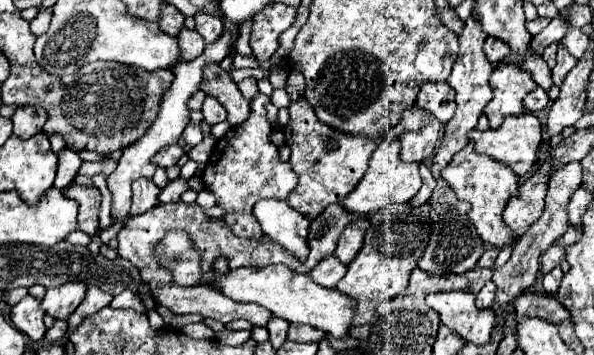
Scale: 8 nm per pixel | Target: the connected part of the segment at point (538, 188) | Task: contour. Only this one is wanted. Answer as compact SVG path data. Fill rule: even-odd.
M554 136L551 138L550 146L547 152L547 157L541 165L541 168L527 178L521 186L515 198L509 198L505 212L503 212L503 222L517 234L525 234L527 228L531 226L531 222L539 220L539 216L543 214L543 204L545 204L545 190L547 190L547 178L545 174L550 171L551 149L556 147L563 136Z

